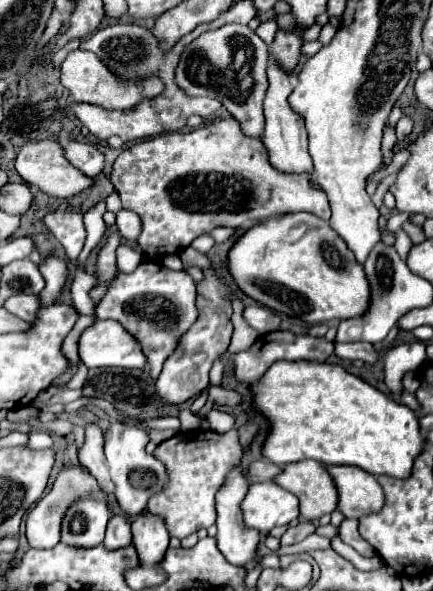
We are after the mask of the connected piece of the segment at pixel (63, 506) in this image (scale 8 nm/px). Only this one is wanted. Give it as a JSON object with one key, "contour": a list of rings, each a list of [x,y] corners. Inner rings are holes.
{"contour":[[[72,463],[72,465],[64,465],[50,489],[50,493],[46,493],[28,513],[26,519],[26,539],[30,543],[30,547],[36,549],[52,549],[58,541],[60,541],[60,525],[62,525],[62,517],[66,515],[66,509],[70,509],[70,505],[74,505],[74,501],[80,501],[82,497],[92,497],[92,493],[100,493],[102,487],[98,485],[98,481],[94,481],[94,477],[90,475],[90,471],[80,465],[80,463]]]}

